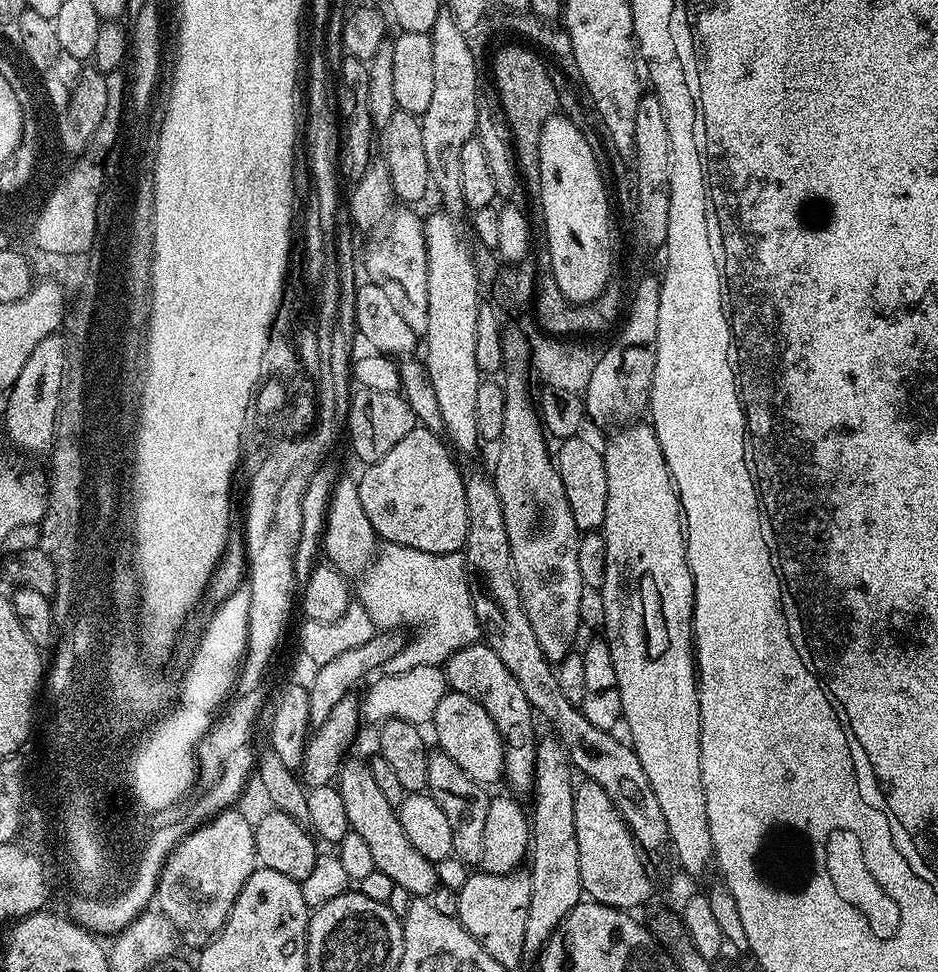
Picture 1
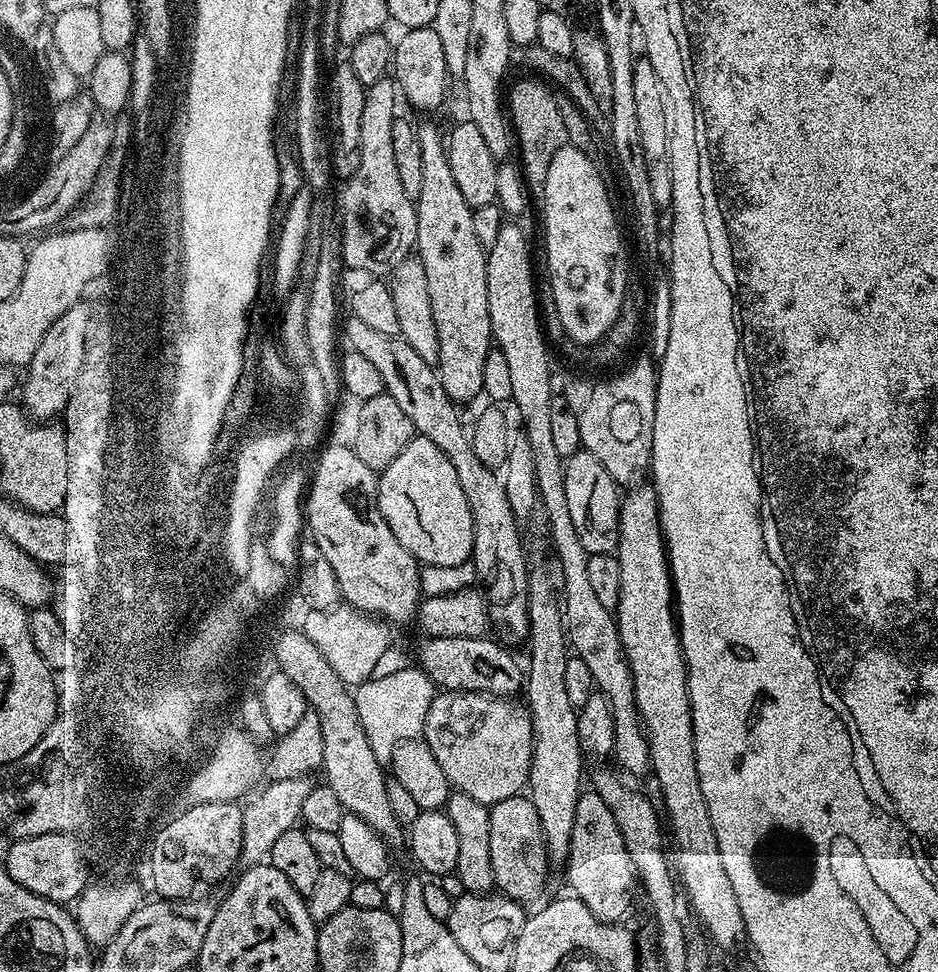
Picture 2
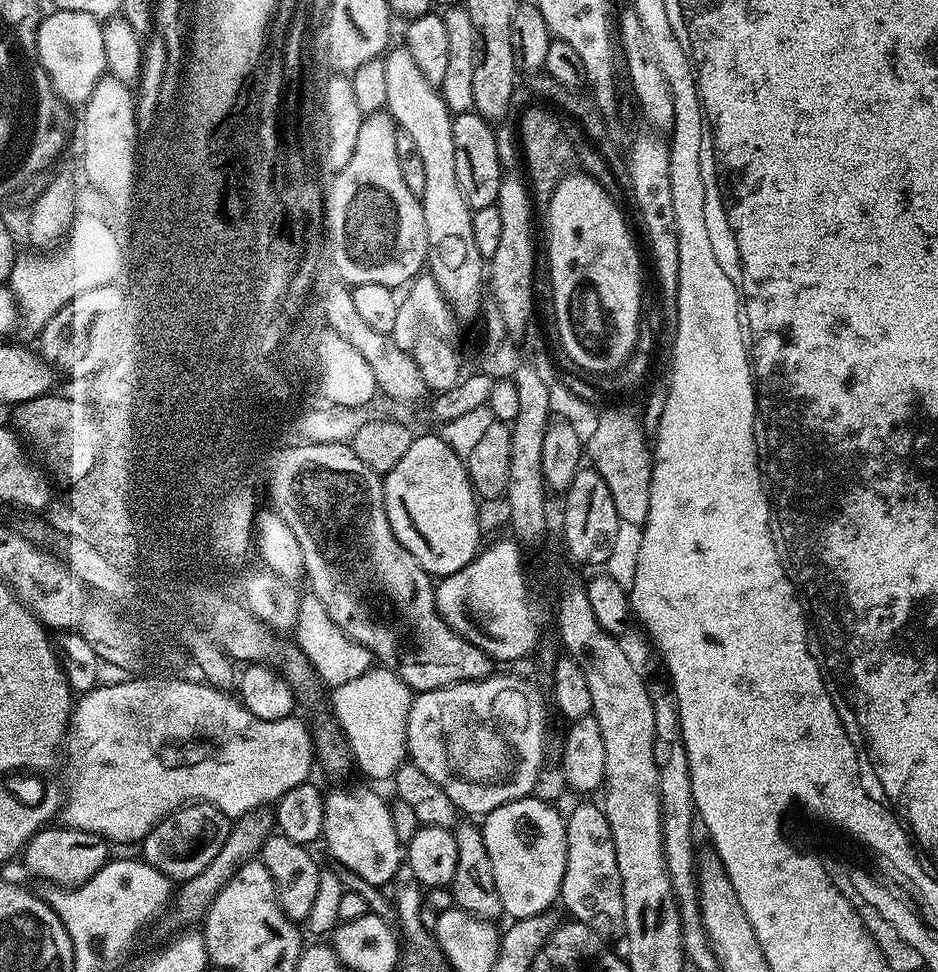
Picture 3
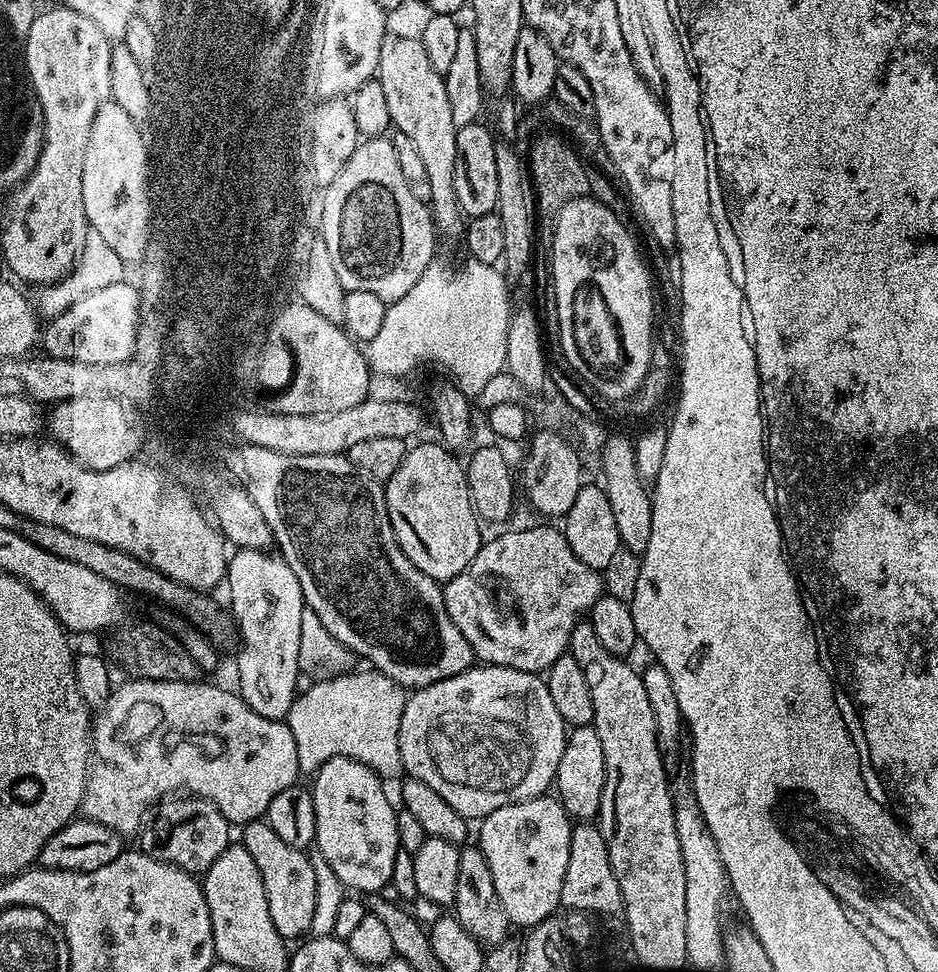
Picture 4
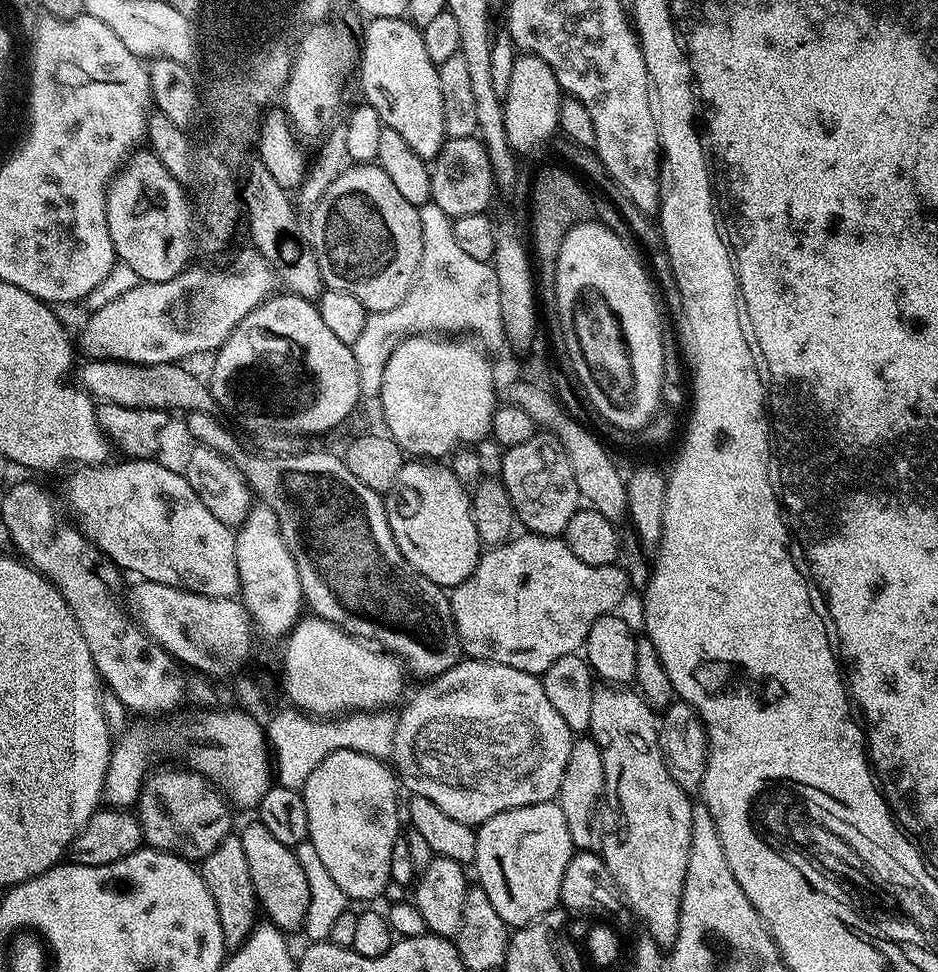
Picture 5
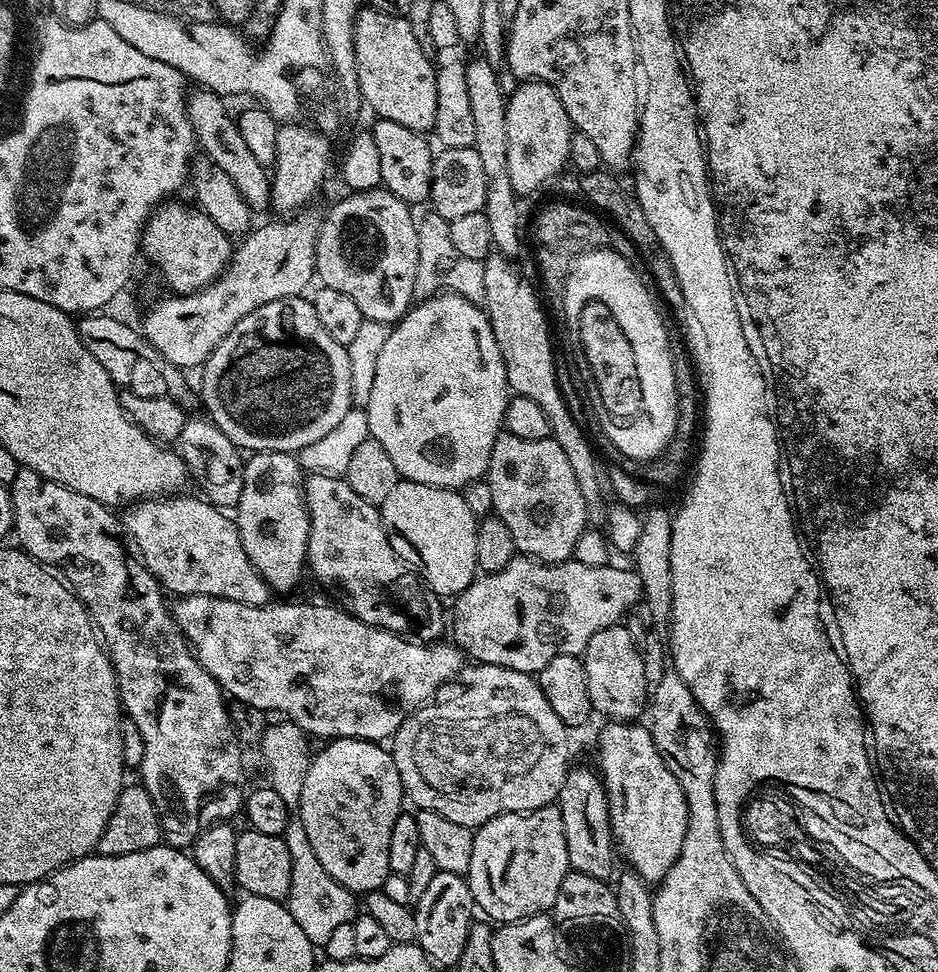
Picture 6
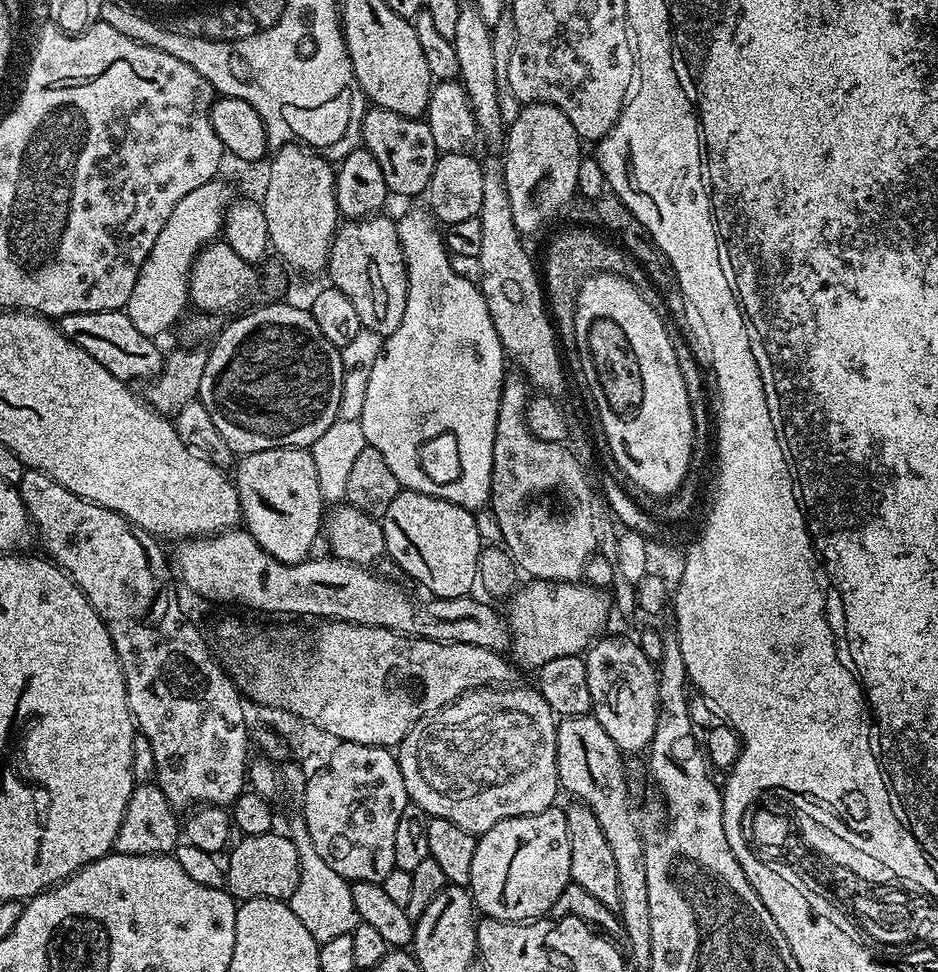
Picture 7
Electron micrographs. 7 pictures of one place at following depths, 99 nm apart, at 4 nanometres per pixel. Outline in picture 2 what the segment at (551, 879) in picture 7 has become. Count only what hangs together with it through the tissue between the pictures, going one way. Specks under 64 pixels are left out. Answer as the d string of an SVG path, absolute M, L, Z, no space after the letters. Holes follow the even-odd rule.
M527 795L511 796L502 802L491 805L490 814L490 866L494 866L495 887L512 900L529 902L544 888L544 879L548 876L550 861L544 845L542 824L538 822L538 810L534 810Z

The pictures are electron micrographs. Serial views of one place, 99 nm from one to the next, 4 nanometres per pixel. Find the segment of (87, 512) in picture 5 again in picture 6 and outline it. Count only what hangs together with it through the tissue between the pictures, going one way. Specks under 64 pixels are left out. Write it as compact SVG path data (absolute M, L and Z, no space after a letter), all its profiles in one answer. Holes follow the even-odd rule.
M176 494L171 498L149 498L123 509L122 528L128 531L127 539L136 543L135 551L144 567L160 581L165 593L176 598L186 596L213 596L226 598L230 602L242 602L246 606L269 603L270 589L256 568L248 560L246 550L242 550L240 531L236 529L235 519L225 514L208 500L196 496Z

